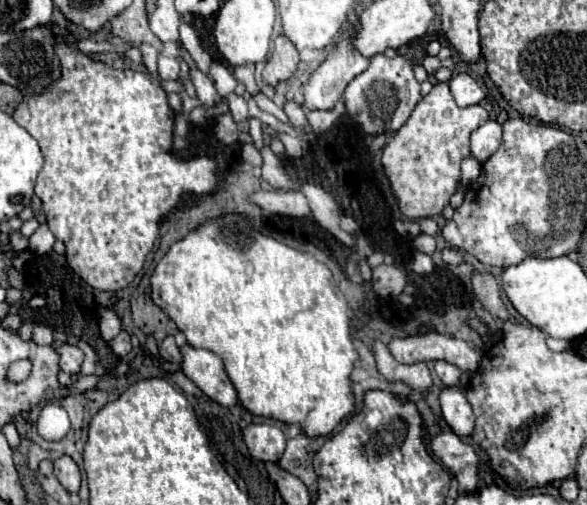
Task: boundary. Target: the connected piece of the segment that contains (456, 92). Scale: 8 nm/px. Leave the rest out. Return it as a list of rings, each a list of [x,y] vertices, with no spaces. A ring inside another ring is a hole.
[[[460,73],[460,75],[452,77],[450,79],[450,91],[452,91],[452,97],[454,97],[458,107],[476,105],[484,99],[484,89],[468,73]]]

